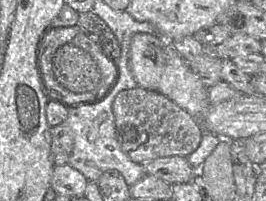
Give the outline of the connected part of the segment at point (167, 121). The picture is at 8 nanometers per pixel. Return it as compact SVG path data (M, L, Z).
M137 86L119 92L112 104L114 128L123 152L134 162L168 157L186 157L196 151L204 134L199 122L163 94Z

